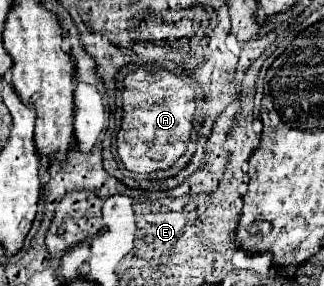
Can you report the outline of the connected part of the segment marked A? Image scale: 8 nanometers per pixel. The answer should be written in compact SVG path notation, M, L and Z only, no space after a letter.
M135 68L123 78L123 120L117 132L117 154L135 174L171 168L185 152L195 122L195 90L165 68Z

